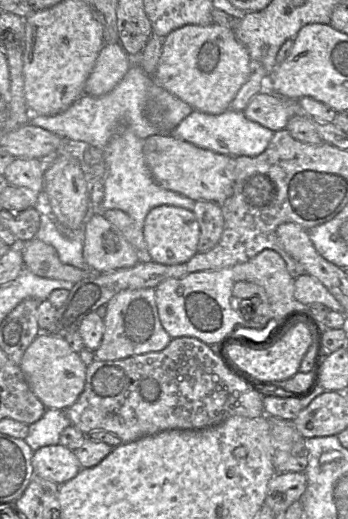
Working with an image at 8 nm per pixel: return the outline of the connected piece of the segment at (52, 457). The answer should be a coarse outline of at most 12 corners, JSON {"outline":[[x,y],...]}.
{"outline":[[60,444],[35,450],[35,475],[58,485],[82,468]]}

